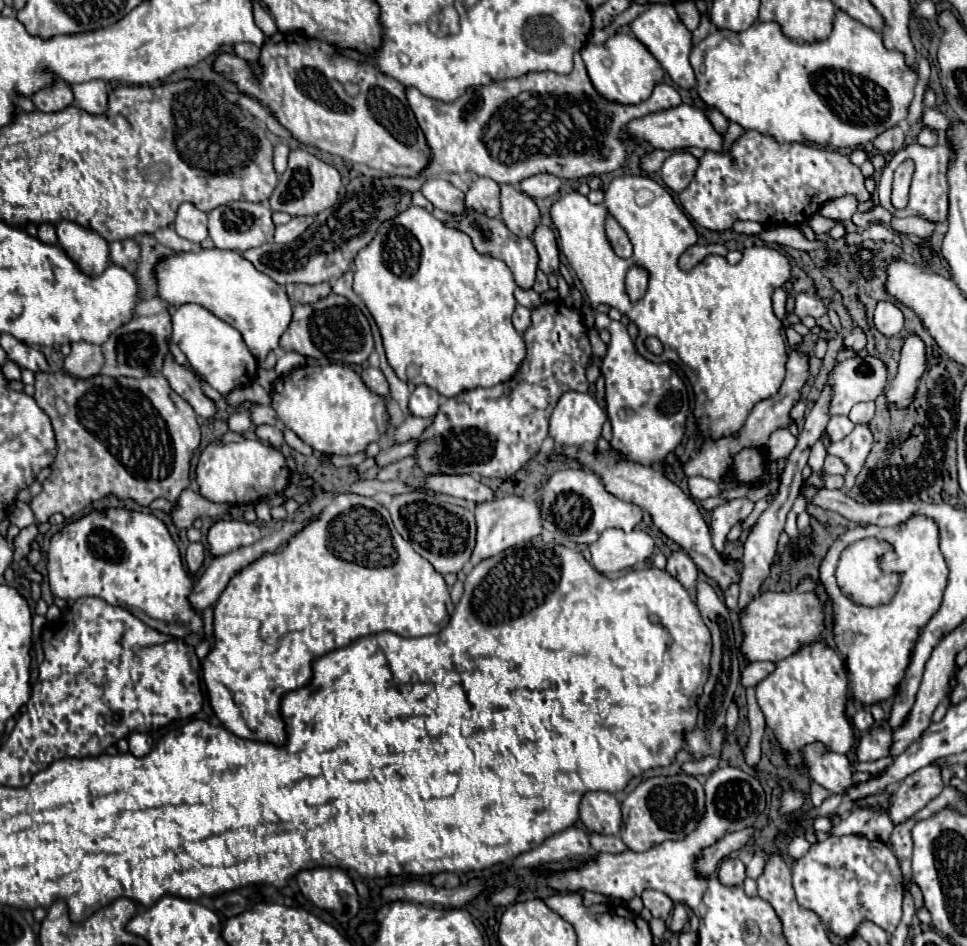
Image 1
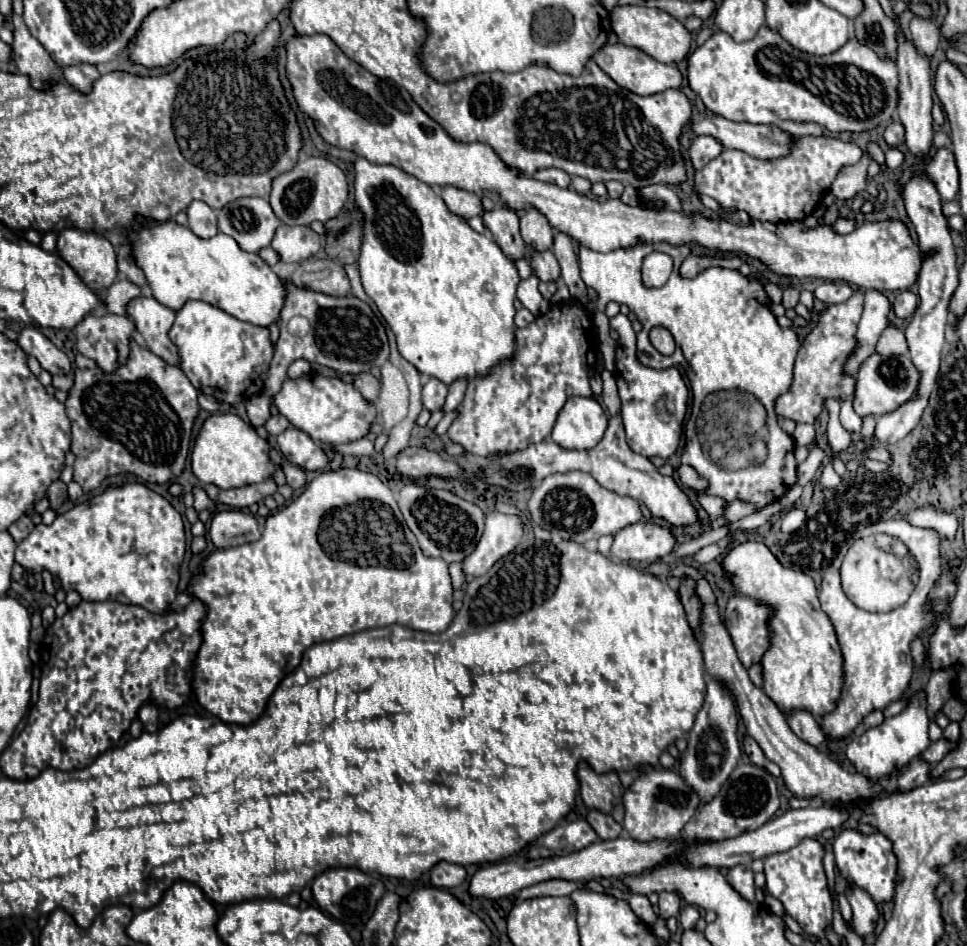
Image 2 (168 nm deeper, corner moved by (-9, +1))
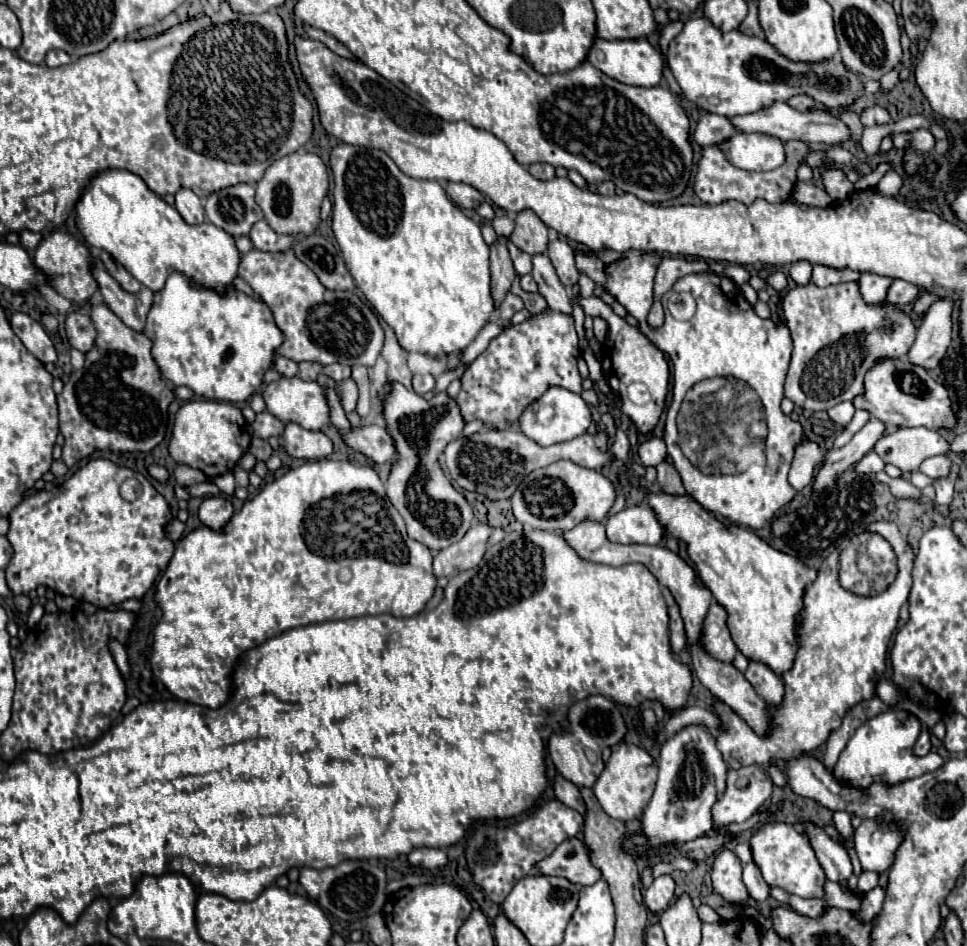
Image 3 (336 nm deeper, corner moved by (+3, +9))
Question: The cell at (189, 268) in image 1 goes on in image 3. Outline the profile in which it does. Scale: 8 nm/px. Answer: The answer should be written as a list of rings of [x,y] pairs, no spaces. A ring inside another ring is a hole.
[[[107,169],[91,177],[75,205],[75,223],[91,247],[113,255],[141,285],[159,291],[175,271],[185,273],[201,287],[223,291],[233,285],[239,267],[239,251],[233,237],[213,223],[187,225],[173,205],[167,205],[147,183],[123,169]]]

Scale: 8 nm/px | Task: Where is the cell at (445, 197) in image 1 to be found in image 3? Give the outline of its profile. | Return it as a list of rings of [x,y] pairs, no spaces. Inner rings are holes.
[[[447,183],[445,191],[447,191],[449,199],[463,209],[477,209],[479,203],[485,199],[475,187],[471,187],[467,183]]]

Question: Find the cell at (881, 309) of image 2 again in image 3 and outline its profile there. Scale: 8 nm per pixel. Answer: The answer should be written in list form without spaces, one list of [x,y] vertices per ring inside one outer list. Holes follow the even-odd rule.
[[[863,273],[859,279],[859,287],[861,287],[861,295],[867,303],[881,303],[887,295],[889,285],[893,283],[893,279],[887,279],[883,275],[871,275],[871,273]]]

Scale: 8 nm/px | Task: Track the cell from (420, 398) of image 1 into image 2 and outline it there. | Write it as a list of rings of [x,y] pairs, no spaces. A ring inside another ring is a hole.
[[[429,379],[427,385],[423,387],[423,405],[425,409],[429,409],[431,413],[439,411],[445,403],[445,397],[447,397],[447,385],[441,383],[439,379]]]

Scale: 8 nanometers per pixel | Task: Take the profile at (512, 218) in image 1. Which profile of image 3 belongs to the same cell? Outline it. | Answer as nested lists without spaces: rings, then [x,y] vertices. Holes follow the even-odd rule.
[[[521,211],[515,217],[515,229],[511,233],[511,241],[525,253],[537,255],[547,251],[547,227],[533,211]]]

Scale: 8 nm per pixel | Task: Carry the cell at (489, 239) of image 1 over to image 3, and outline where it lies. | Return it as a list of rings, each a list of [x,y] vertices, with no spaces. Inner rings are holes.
[[[545,253],[533,255],[533,279],[539,285],[539,293],[545,297],[551,311],[571,315],[571,299],[567,299],[567,289],[561,285],[549,257]]]

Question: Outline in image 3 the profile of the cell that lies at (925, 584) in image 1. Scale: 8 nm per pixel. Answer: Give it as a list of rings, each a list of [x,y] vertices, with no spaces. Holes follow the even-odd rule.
[[[877,521],[871,523],[867,527],[867,531],[871,533],[879,533],[883,539],[889,541],[889,545],[895,551],[897,557],[897,577],[895,581],[879,595],[873,597],[861,597],[855,595],[847,589],[841,587],[839,583],[839,555],[829,555],[821,569],[817,579],[813,581],[811,587],[807,587],[805,591],[805,599],[803,599],[803,611],[799,613],[801,617],[801,625],[797,629],[797,643],[799,643],[799,651],[795,655],[795,663],[789,671],[785,671],[781,675],[783,687],[785,687],[785,695],[783,701],[775,707],[771,707],[771,729],[767,735],[757,735],[739,715],[735,715],[735,711],[731,711],[723,701],[715,699],[713,701],[713,711],[721,721],[719,733],[715,737],[715,743],[725,759],[725,763],[731,769],[739,769],[739,767],[747,767],[747,765],[767,765],[775,759],[783,759],[789,761],[793,757],[801,757],[803,753],[811,753],[815,751],[819,745],[823,745],[829,737],[831,731],[835,731],[845,713],[865,701],[871,699],[875,695],[875,685],[877,681],[883,677],[885,673],[885,659],[887,659],[887,647],[889,647],[889,639],[893,635],[893,631],[897,629],[897,621],[899,621],[899,609],[901,605],[907,601],[909,591],[911,591],[911,569],[913,569],[913,551],[907,545],[907,541],[901,537],[901,533],[897,531],[895,523],[891,521]]]

